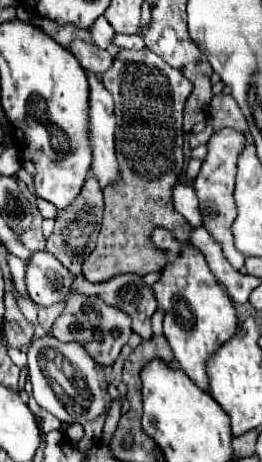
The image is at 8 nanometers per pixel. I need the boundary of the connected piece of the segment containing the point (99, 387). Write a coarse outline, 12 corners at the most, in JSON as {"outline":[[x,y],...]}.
{"outline":[[78,342],[28,350],[34,400],[60,422],[108,410],[104,370]]}

